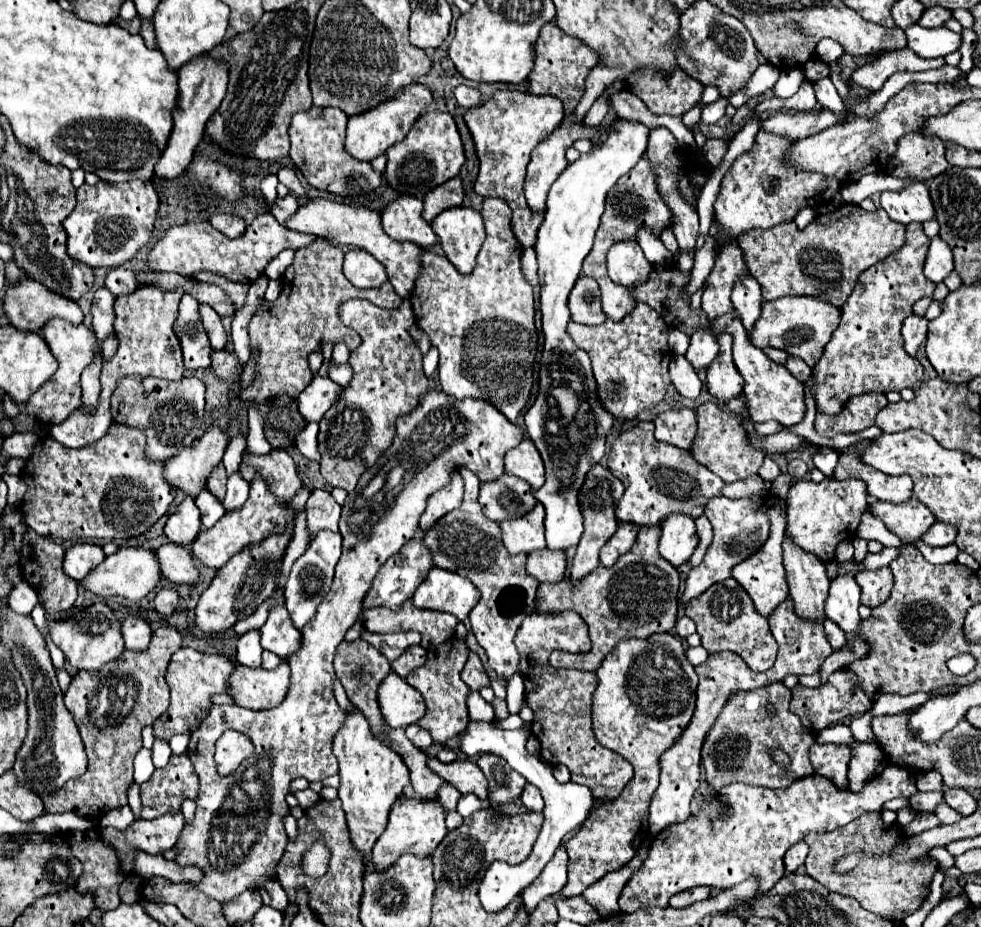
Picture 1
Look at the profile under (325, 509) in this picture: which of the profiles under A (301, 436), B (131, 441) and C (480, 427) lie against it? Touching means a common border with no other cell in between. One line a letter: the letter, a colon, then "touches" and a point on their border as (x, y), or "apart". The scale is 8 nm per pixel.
A: apart
B: apart
C: touches (339, 519)

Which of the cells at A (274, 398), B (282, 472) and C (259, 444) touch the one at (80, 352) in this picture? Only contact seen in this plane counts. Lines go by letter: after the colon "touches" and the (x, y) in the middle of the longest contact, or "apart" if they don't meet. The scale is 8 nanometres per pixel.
A: apart
B: apart
C: apart

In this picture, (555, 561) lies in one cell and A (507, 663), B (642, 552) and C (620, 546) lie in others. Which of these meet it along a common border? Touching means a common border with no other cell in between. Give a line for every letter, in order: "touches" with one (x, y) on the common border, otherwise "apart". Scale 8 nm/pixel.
A: touches (528, 573)
B: touches (552, 583)
C: apart

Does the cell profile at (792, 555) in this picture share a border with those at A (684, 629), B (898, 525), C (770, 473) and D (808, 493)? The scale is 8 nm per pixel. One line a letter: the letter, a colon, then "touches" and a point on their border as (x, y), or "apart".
A: apart
B: apart
C: apart
D: touches (804, 548)

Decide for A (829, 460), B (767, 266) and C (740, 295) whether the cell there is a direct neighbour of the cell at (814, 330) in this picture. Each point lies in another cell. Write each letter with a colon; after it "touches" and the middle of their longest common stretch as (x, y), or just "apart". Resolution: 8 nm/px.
A: apart
B: touches (805, 295)
C: touches (758, 317)

